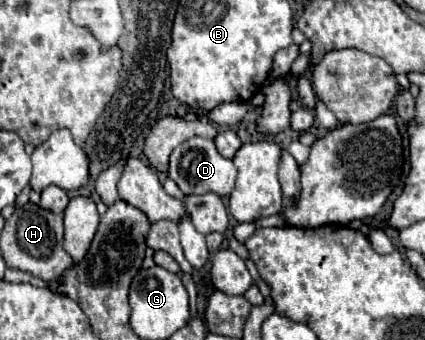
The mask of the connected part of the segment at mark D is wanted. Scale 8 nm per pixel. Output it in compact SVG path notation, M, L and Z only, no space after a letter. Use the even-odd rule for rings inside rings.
M192 137L178 145L170 155L168 165L168 179L172 179L184 195L196 195L196 193L216 193L218 197L230 195L236 181L236 167L230 159L224 159L218 151L212 139Z

